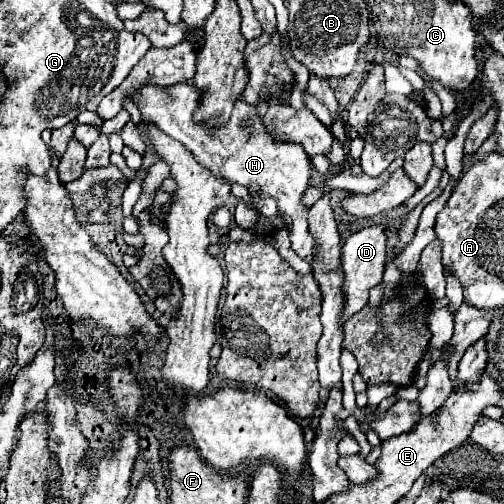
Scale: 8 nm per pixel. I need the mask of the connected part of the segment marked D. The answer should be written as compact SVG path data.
M375 224L375 226L367 226L359 232L355 232L353 236L347 238L343 252L341 252L341 260L343 260L343 270L345 270L345 284L343 284L343 294L345 294L345 310L343 310L343 318L347 320L351 318L355 312L359 312L367 300L369 300L369 290L375 288L385 272L387 266L387 236L385 236L385 226Z

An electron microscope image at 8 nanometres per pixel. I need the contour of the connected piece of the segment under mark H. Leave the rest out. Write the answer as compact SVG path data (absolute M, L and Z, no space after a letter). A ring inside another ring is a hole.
M147 84L133 96L133 102L141 110L141 118L145 122L153 122L167 136L179 140L187 150L195 154L201 166L209 168L217 178L229 184L243 184L247 188L259 186L259 198L275 198L279 216L289 218L289 238L291 248L307 262L313 262L315 238L309 232L307 214L309 206L303 204L305 192L311 188L311 160L303 148L303 144L289 144L273 140L261 122L257 110L251 110L241 98L235 100L233 114L225 126L207 130L205 126L193 122L195 106L199 104L199 90L191 84L173 84L169 88ZM243 118L251 118L249 128L241 128ZM207 130L207 132L205 132Z

